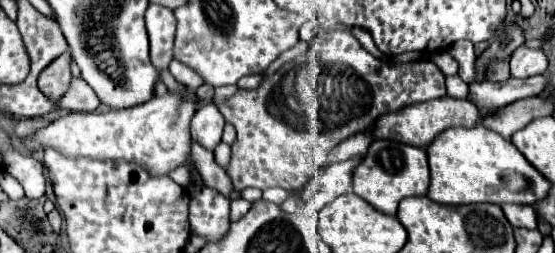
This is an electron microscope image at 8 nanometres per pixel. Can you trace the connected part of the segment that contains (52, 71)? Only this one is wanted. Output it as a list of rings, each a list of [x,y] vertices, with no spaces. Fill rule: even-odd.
[[[67,51],[61,57],[57,57],[51,65],[47,65],[39,75],[39,89],[53,103],[57,103],[69,89],[69,83],[71,83],[69,63],[71,63],[71,55]]]

